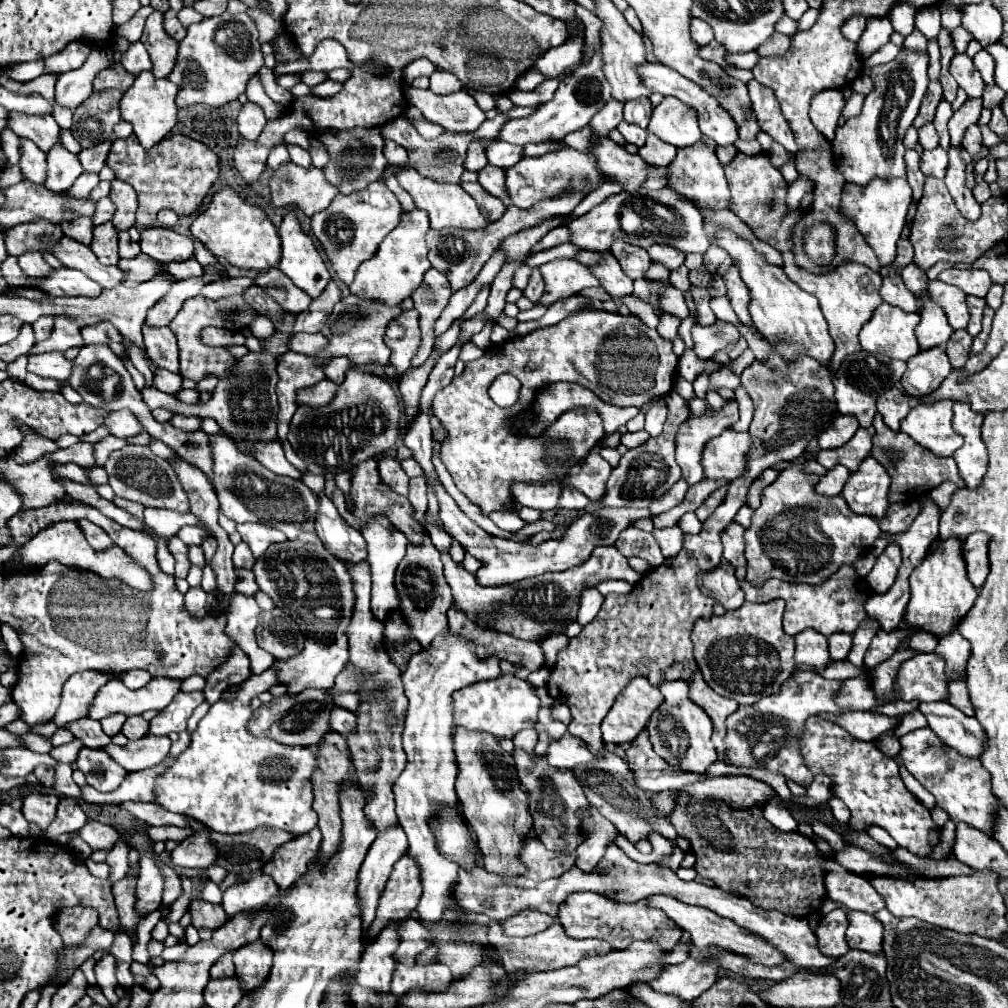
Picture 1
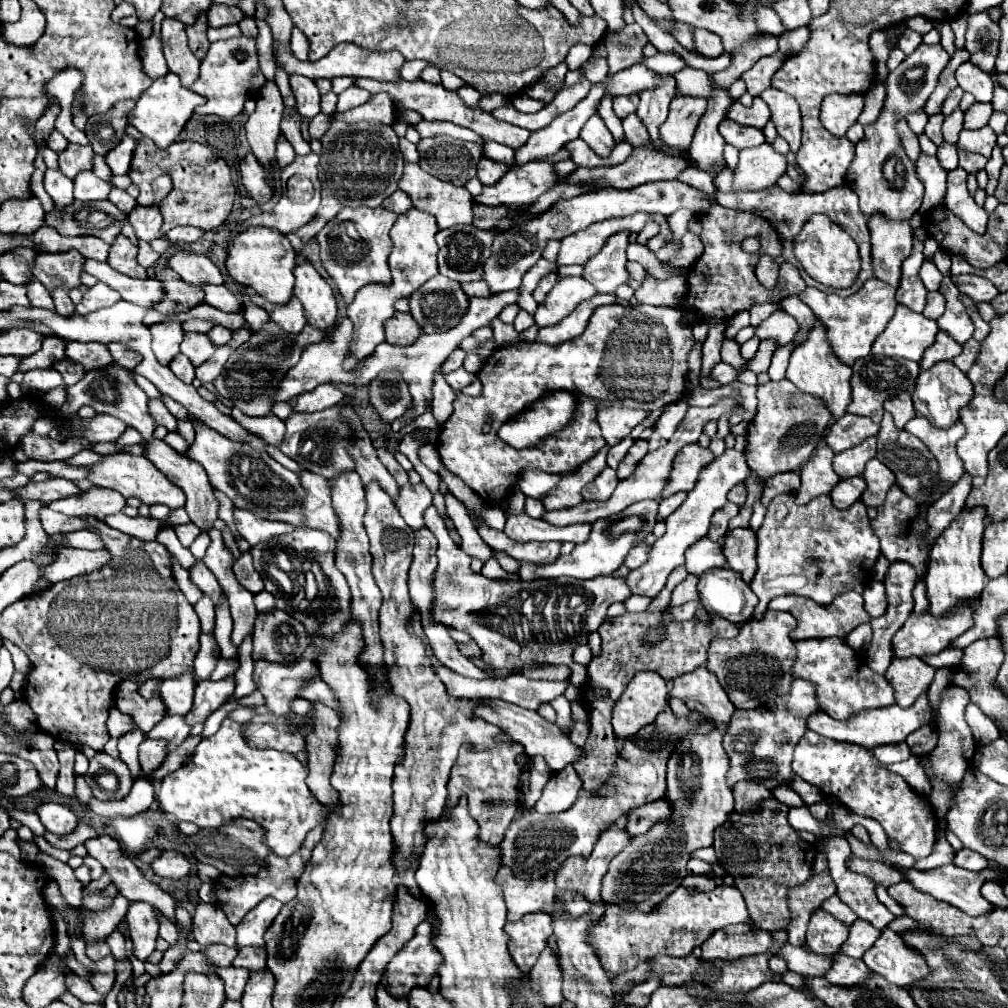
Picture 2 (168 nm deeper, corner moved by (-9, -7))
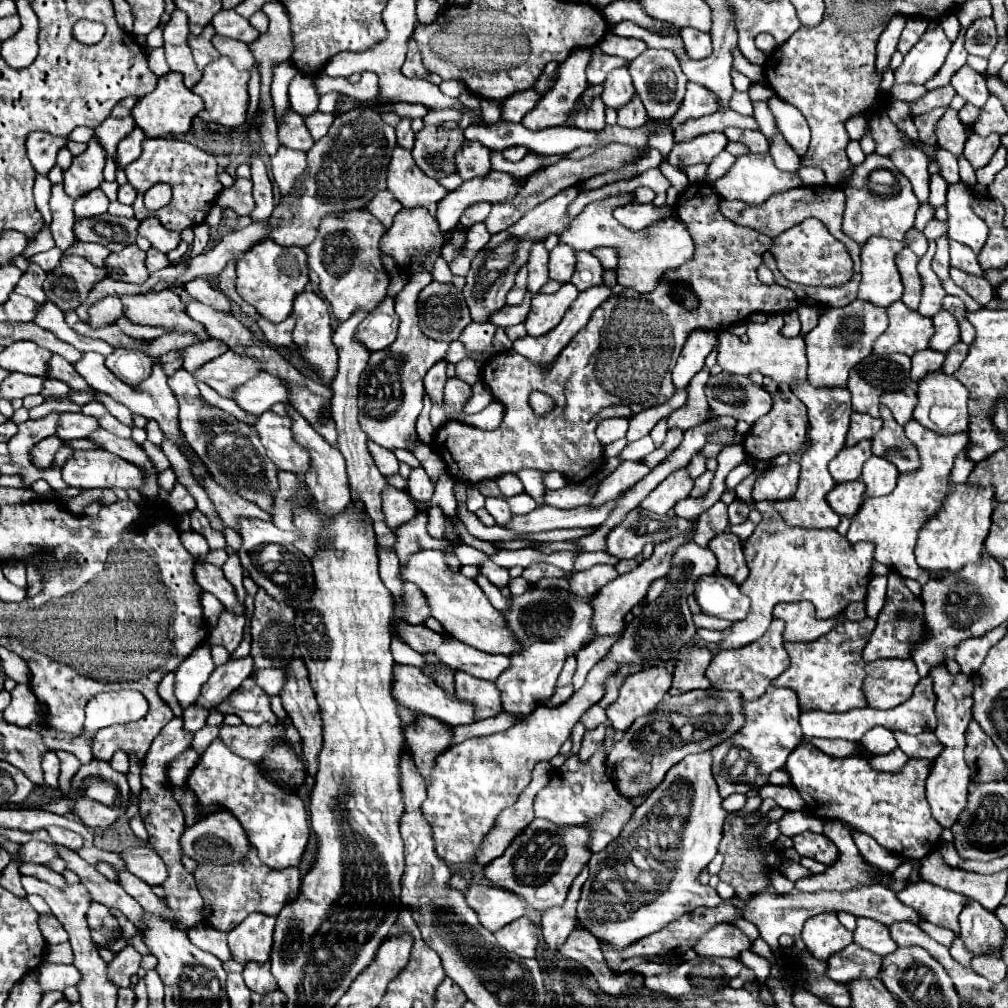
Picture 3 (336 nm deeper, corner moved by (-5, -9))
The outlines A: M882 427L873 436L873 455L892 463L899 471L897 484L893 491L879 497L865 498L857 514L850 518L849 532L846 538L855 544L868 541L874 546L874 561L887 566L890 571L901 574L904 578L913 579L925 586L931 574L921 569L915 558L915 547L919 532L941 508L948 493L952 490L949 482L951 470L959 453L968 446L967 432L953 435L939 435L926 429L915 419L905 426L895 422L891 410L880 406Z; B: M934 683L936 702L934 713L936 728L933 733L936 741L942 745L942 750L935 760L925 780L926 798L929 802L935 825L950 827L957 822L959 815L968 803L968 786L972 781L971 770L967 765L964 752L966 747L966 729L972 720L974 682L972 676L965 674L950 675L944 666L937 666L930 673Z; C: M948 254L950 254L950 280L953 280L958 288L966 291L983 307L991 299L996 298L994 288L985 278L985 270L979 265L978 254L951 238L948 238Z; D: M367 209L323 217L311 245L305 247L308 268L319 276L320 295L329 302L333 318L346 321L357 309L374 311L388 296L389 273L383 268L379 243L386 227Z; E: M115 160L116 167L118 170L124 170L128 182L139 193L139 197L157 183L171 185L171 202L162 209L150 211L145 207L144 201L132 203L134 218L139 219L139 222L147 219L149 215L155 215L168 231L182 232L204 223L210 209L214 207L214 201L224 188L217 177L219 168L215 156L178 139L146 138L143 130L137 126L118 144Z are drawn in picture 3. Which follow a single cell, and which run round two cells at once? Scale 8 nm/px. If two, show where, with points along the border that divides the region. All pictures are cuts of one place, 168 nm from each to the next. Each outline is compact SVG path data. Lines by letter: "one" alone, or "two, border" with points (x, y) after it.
A: two, border (904, 426), (904, 433), (916, 449), (921, 465), (916, 470), (900, 474)
B: one
C: two, border (950, 268), (959, 268), (967, 273), (984, 278)
D: one
E: two, border (145, 137), (141, 144), (139, 156), (124, 170)

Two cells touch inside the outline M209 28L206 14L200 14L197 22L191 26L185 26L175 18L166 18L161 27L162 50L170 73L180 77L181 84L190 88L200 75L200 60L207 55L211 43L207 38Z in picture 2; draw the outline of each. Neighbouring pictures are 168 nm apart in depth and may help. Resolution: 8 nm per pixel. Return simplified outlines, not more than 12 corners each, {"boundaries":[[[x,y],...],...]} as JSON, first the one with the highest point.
{"boundaries":[[[200,14],[194,25],[186,26],[189,49],[196,59],[207,55],[209,23]],[[166,18],[162,50],[170,73],[190,88],[200,60],[189,49],[186,26]]]}

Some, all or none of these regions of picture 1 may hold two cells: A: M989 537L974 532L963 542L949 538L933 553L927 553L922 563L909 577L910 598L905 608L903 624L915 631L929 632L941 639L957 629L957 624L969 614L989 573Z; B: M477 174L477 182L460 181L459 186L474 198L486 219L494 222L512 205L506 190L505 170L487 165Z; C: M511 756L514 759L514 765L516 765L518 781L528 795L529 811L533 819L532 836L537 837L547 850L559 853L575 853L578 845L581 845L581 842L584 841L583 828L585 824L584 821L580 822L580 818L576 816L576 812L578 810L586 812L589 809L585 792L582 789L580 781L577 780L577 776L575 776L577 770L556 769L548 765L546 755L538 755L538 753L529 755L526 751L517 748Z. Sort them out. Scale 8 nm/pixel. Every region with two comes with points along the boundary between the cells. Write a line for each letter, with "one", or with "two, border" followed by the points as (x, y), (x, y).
A: two, border (962, 542), (961, 558), (965, 564), (966, 575), (977, 589)
B: two, border (477, 181), (484, 189), (507, 206)
C: one

